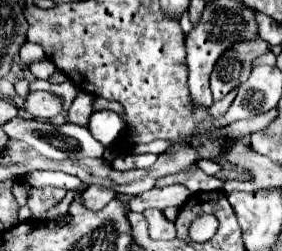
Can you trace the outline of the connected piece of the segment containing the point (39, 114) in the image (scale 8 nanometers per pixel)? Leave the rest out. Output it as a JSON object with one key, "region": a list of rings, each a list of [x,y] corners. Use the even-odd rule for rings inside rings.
{"region":[[[29,91],[23,103],[23,109],[31,113],[35,119],[51,119],[61,113],[63,101],[47,91]]]}

